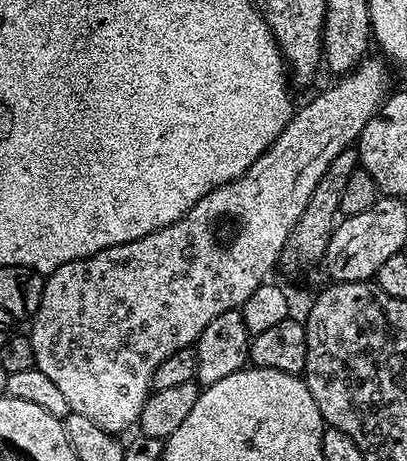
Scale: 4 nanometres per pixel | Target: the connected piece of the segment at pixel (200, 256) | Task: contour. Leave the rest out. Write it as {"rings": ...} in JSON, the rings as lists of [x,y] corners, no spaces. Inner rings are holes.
{"rings":[[[367,56],[363,58],[355,70],[341,75],[335,81],[338,82],[335,86],[330,86],[323,94],[316,95],[307,106],[299,105],[290,118],[290,123],[284,128],[284,132],[280,132],[277,140],[255,160],[252,168],[245,170],[236,180],[223,186],[217,186],[215,190],[208,192],[200,200],[196,200],[194,207],[179,222],[173,222],[171,226],[161,226],[156,232],[152,232],[140,240],[109,246],[87,258],[65,262],[60,264],[60,268],[56,268],[51,274],[45,275],[44,296],[40,296],[40,308],[34,313],[33,319],[29,323],[31,326],[30,330],[28,329],[28,337],[32,344],[35,366],[40,372],[44,372],[44,376],[49,376],[56,383],[60,388],[60,393],[64,395],[64,400],[68,400],[73,413],[88,416],[88,420],[96,420],[96,424],[100,424],[100,428],[104,428],[109,434],[115,436],[121,435],[121,430],[129,422],[130,425],[137,423],[140,412],[146,403],[146,397],[152,393],[153,374],[160,367],[161,362],[168,360],[178,349],[193,347],[198,341],[200,332],[204,332],[204,328],[208,328],[208,324],[212,324],[212,320],[216,320],[216,316],[229,310],[241,308],[244,300],[248,300],[248,296],[252,296],[252,292],[256,292],[256,288],[271,277],[270,269],[275,269],[278,266],[278,257],[282,254],[284,244],[288,240],[296,220],[300,220],[304,208],[308,208],[308,200],[312,200],[312,192],[316,192],[316,184],[320,184],[320,176],[324,176],[324,172],[328,172],[328,164],[332,164],[332,160],[336,160],[336,156],[340,156],[340,152],[351,149],[357,143],[364,124],[368,124],[368,120],[372,120],[378,107],[386,101],[388,97],[386,85],[390,82],[389,73],[391,74],[391,71],[381,57]]]}

